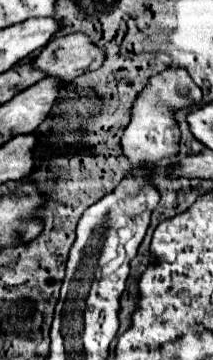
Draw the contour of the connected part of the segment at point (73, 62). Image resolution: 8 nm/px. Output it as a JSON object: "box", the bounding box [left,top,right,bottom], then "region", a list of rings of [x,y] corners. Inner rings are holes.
{"box":[31,33,103,85],"region":[[[73,33],[53,37],[31,61],[31,65],[47,77],[57,77],[63,85],[67,85],[77,75],[91,69],[99,69],[101,61],[103,51],[91,45],[91,41],[85,35]]]}

